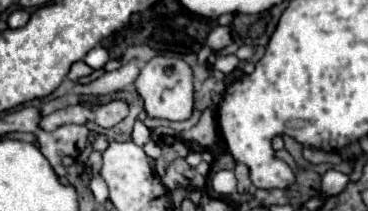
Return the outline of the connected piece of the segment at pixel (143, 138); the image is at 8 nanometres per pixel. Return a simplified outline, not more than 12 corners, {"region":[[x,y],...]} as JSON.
{"region":[[135,121],[133,141],[143,147],[151,139],[151,131],[143,121]]}

